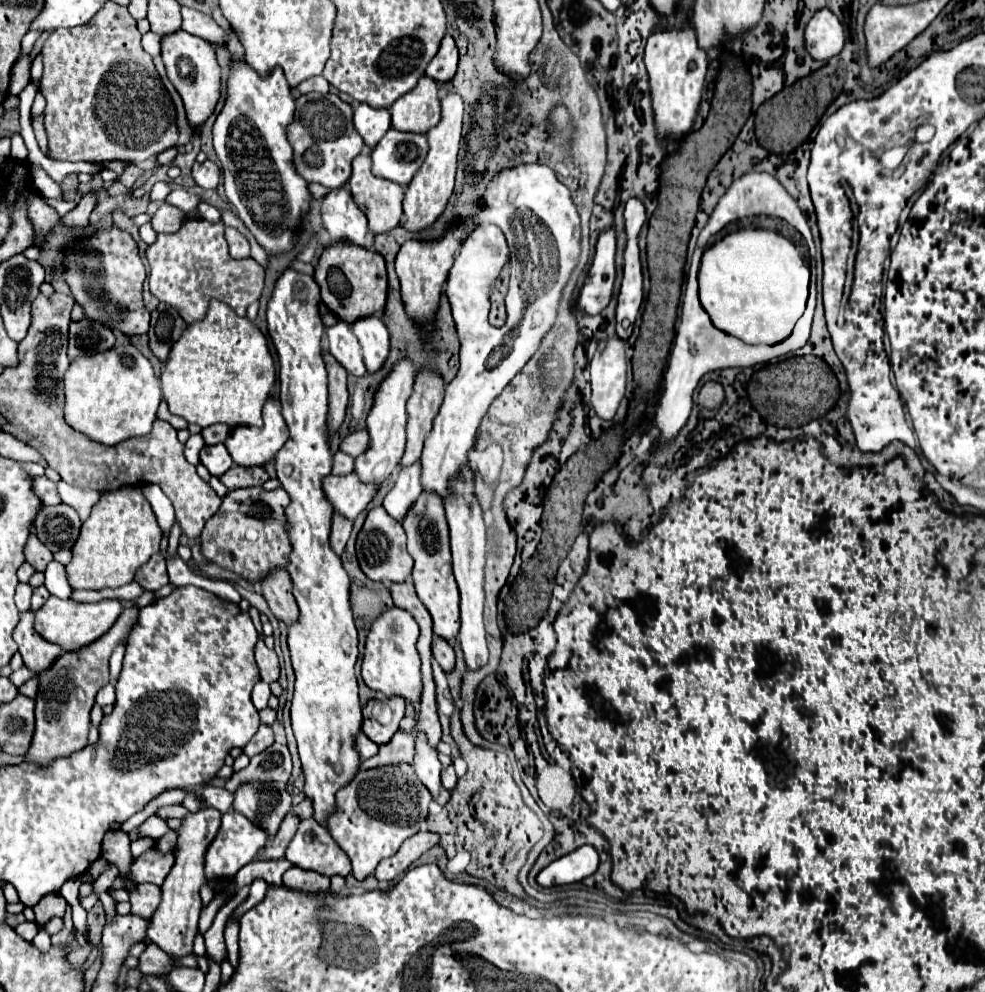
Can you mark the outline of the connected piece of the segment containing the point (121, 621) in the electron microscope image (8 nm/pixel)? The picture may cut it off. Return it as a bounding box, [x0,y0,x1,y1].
[25,607,139,763]

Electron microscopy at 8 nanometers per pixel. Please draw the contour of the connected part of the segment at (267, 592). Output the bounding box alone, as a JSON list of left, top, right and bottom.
[261,569,299,623]

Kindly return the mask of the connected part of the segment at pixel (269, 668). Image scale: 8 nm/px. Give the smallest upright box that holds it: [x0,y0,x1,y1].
[255,637,279,683]

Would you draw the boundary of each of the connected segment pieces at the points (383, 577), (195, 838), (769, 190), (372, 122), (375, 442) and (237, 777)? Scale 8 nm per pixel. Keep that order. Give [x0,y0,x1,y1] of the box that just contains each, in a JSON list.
[[357,507,413,583],[147,809,221,957],[691,173,813,269],[353,103,391,149],[355,359,415,485],[225,743,291,793]]

